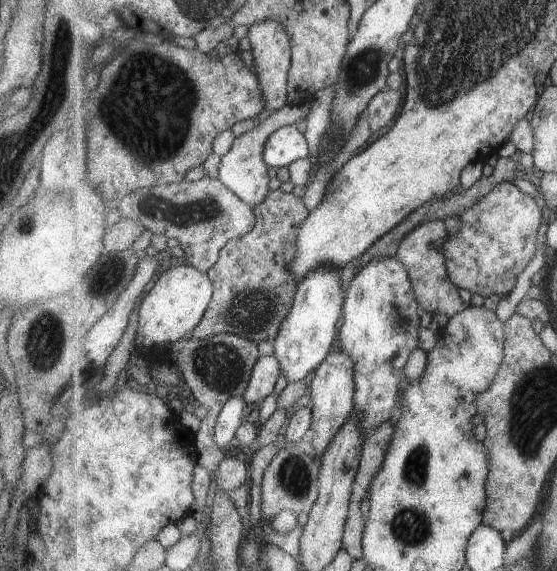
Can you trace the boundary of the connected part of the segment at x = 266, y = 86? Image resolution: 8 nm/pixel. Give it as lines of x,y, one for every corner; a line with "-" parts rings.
271,20
255,23
249,28
248,38
254,57
256,75
259,77
263,98
265,99
265,109
282,109
288,101
289,69
293,58
292,40
289,36
287,27
278,20

